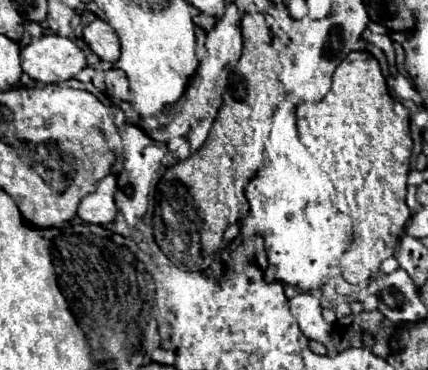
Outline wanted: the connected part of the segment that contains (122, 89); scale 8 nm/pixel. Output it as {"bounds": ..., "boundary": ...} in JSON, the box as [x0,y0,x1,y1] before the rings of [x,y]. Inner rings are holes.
{"bounds":[106,68,128,100],"boundary":[[[116,68],[106,70],[106,90],[114,98],[120,98],[120,100],[128,98],[128,80],[122,70],[116,70]]]}

